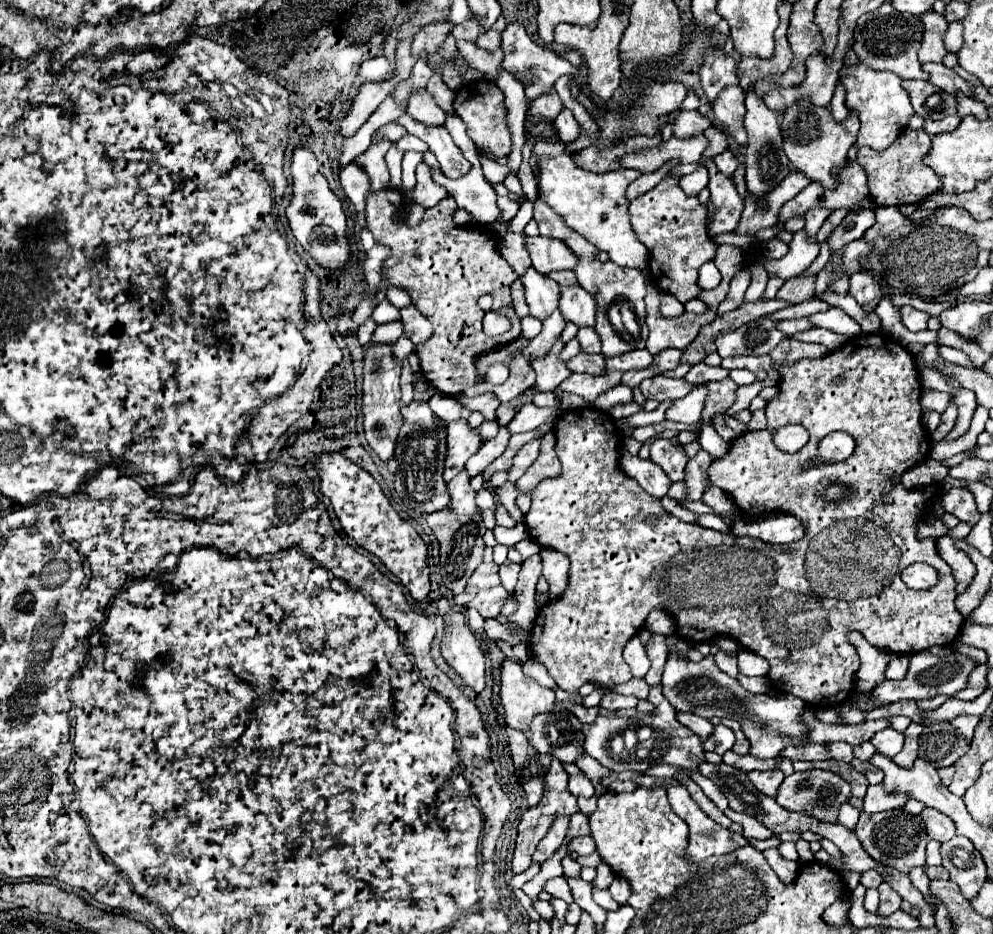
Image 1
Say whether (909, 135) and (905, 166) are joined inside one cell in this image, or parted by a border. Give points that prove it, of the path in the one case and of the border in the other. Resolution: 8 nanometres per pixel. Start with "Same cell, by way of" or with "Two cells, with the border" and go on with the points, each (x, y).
Same cell, by way of (904, 151)

